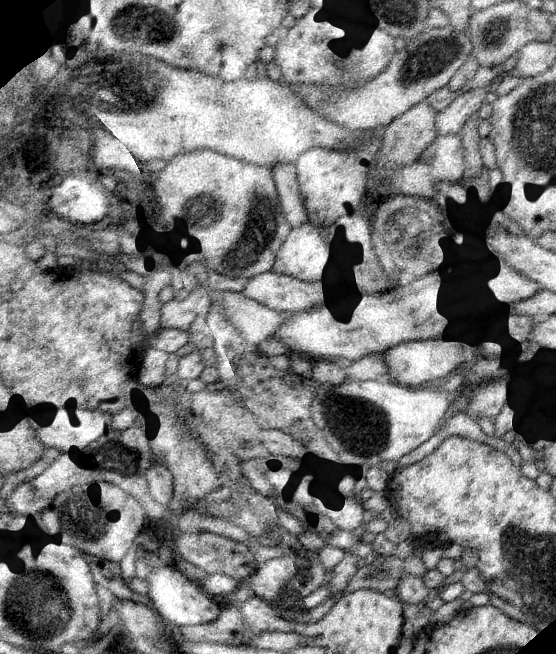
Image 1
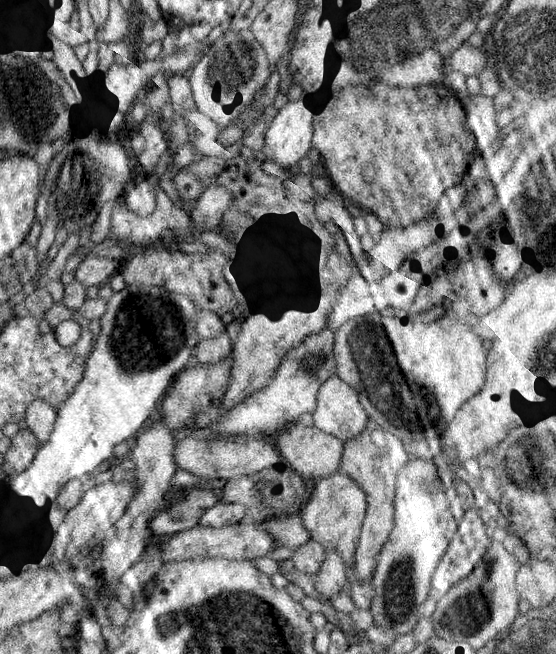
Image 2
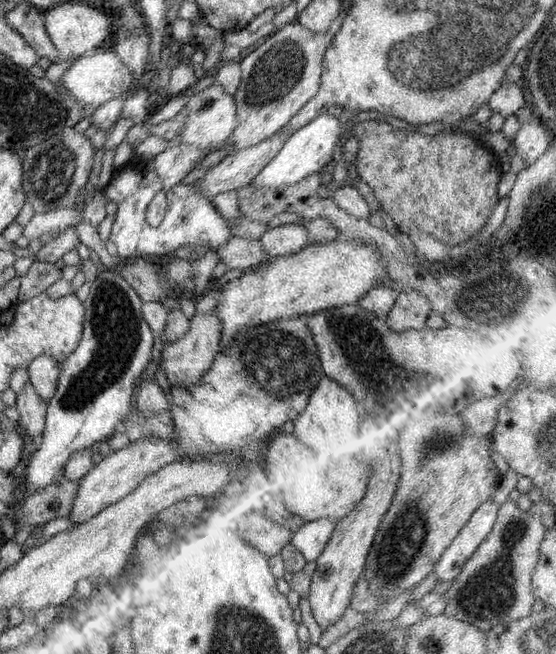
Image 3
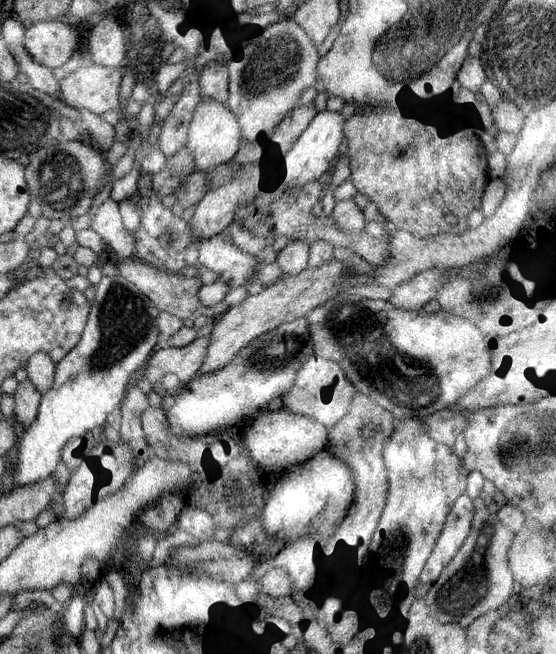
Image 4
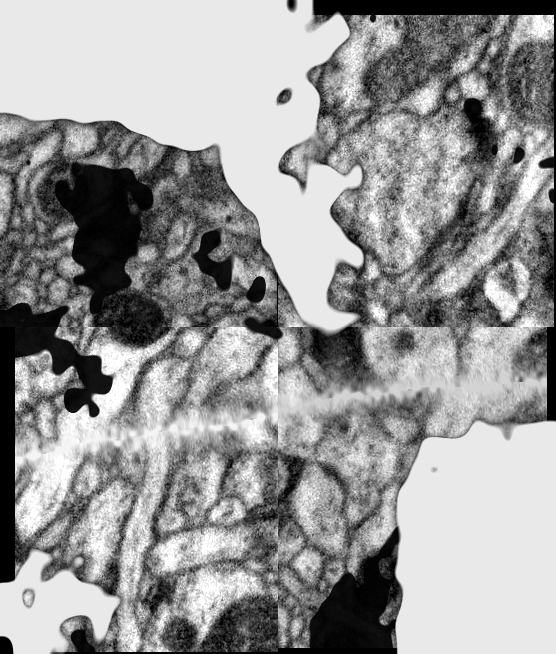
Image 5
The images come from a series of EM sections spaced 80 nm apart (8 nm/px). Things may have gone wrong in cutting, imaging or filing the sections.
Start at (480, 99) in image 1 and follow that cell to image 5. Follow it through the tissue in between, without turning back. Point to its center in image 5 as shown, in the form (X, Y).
(309, 564)

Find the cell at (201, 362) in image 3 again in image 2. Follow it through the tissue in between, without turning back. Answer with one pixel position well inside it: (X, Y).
(193, 404)

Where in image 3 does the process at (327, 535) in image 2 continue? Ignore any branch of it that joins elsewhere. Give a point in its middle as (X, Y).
(333, 490)

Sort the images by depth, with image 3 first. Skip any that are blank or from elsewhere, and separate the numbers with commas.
3, 4, 2, 5, 1

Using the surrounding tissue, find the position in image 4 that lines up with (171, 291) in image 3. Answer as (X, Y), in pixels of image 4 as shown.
(186, 306)

